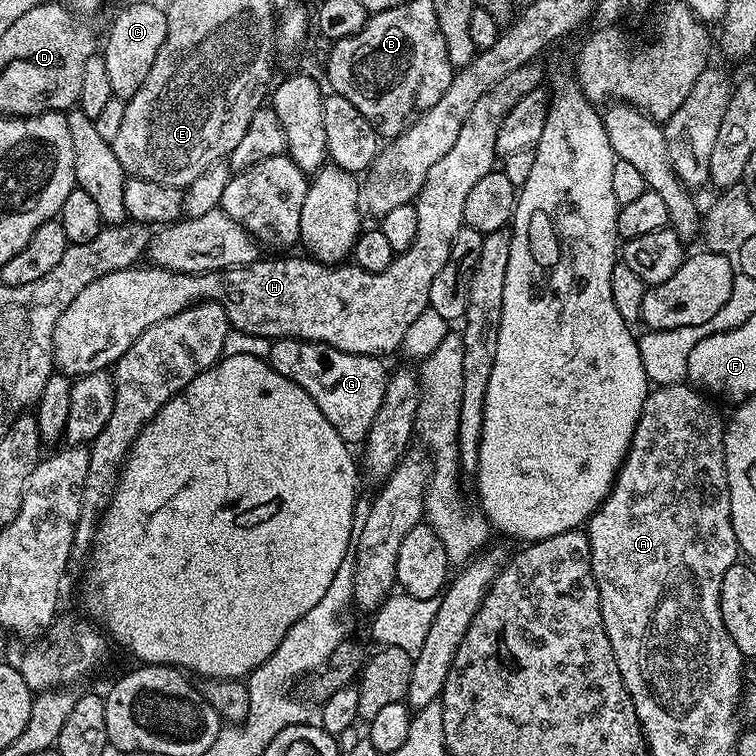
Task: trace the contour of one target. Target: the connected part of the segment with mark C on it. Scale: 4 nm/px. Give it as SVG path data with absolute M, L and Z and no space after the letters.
M132 4L124 8L112 20L108 28L108 41L103 41L102 55L106 62L106 70L110 77L112 95L127 102L131 96L138 94L142 82L146 82L146 74L150 74L150 66L154 66L154 58L158 58L158 50L162 50L162 42L166 42L168 14L163 7L156 4Z

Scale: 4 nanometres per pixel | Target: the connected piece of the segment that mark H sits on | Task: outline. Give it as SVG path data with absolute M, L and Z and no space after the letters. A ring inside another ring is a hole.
M536 62L523 64L518 70L506 74L506 78L502 78L502 82L498 82L498 86L486 90L486 94L482 94L482 98L478 98L474 110L470 110L470 115L466 118L466 123L462 125L462 131L458 133L458 139L454 141L454 146L450 146L450 150L446 150L446 154L442 154L442 158L438 158L438 162L434 162L434 166L430 166L430 170L426 174L426 182L422 186L420 193L416 196L414 203L418 210L418 234L414 234L414 242L410 242L410 246L405 252L396 255L390 262L390 266L386 266L386 270L382 270L381 272L362 270L354 262L345 262L335 266L321 264L320 261L305 258L303 255L301 255L302 257L288 256L285 260L267 260L267 258L261 258L255 260L252 264L245 264L242 268L226 268L222 272L198 272L193 274L191 272L171 272L169 268L158 268L155 266L147 266L148 268L133 266L131 268L123 268L122 270L114 270L110 274L106 274L102 278L90 282L90 286L86 286L86 290L82 290L77 296L72 297L70 306L66 306L66 310L62 310L62 318L58 318L58 322L54 326L54 334L52 335L53 365L69 378L111 369L118 362L118 358L122 358L122 354L126 354L126 350L130 350L130 346L134 346L136 339L147 328L154 326L154 322L162 322L162 318L170 318L174 314L192 307L193 304L199 304L201 300L214 300L224 307L228 312L228 323L233 329L250 335L258 335L270 341L285 340L286 338L313 340L319 344L334 346L338 350L349 352L350 354L362 354L363 356L374 356L377 358L387 357L387 352L397 351L400 348L402 338L406 338L406 330L418 319L418 314L422 314L422 310L429 308L430 282L434 282L438 270L442 270L442 266L446 266L446 258L450 258L450 246L454 246L454 234L458 234L458 230L465 227L464 207L466 206L466 198L470 194L470 189L480 179L486 178L488 172L493 171L495 164L492 163L497 163L496 139L498 138L498 130L502 126L506 114L510 114L510 110L514 110L514 102L518 102L518 98L526 98L526 94L530 94L530 90L541 87L542 81L540 81L540 68L538 65L539 63Z

